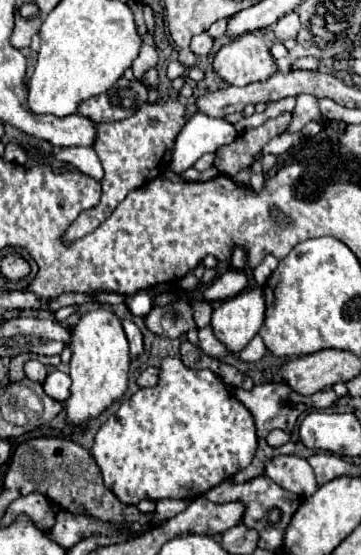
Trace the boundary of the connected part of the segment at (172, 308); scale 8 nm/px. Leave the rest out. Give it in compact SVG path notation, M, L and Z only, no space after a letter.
M181 300L171 302L167 306L155 306L145 316L145 324L155 336L165 338L181 338L185 332L195 328L191 306Z

